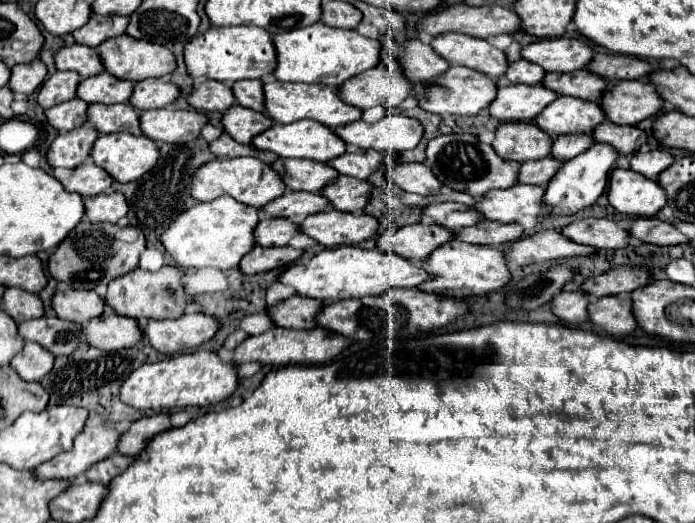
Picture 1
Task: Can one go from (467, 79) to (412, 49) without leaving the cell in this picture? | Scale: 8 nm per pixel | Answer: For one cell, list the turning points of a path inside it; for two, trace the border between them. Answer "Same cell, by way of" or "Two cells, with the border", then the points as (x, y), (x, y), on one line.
Two cells, with the border (418, 87), (423, 83), (432, 83), (433, 79), (439, 78), (440, 76), (442, 76), (442, 74), (445, 74), (452, 64)

